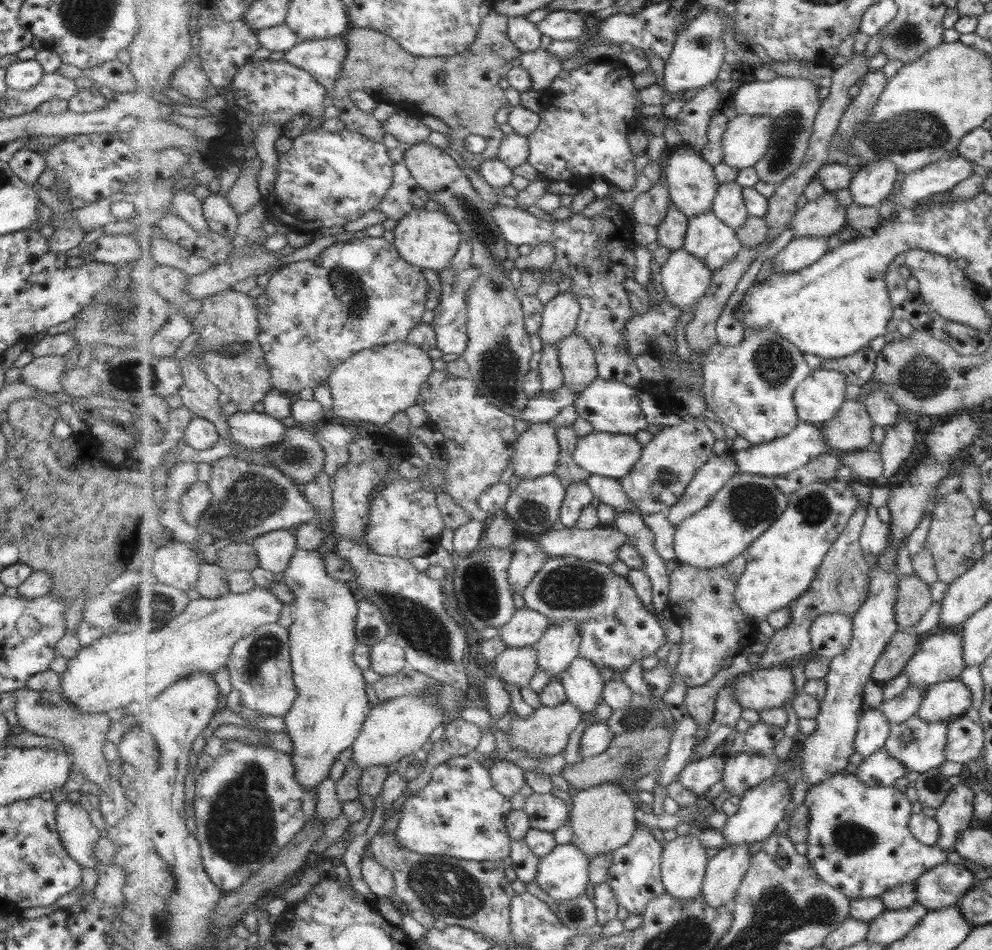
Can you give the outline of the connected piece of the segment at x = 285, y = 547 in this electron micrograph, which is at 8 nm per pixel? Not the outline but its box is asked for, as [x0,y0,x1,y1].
[251,529,298,573]

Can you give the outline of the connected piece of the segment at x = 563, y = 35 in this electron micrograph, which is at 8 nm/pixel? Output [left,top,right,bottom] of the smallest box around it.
[536,10,586,42]

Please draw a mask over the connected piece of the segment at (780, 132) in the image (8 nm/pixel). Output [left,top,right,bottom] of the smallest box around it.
[730,76,822,186]

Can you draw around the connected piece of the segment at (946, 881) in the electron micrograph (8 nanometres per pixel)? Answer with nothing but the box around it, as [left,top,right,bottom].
[914,864,975,911]

